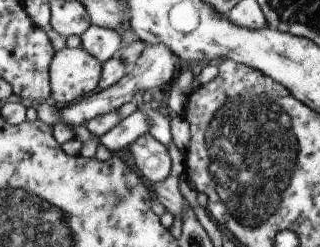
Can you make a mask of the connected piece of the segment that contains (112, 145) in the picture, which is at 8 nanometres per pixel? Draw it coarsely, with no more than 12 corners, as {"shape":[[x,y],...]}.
{"shape":[[137,107],[100,137],[110,152],[119,152],[149,134],[149,117]]}

